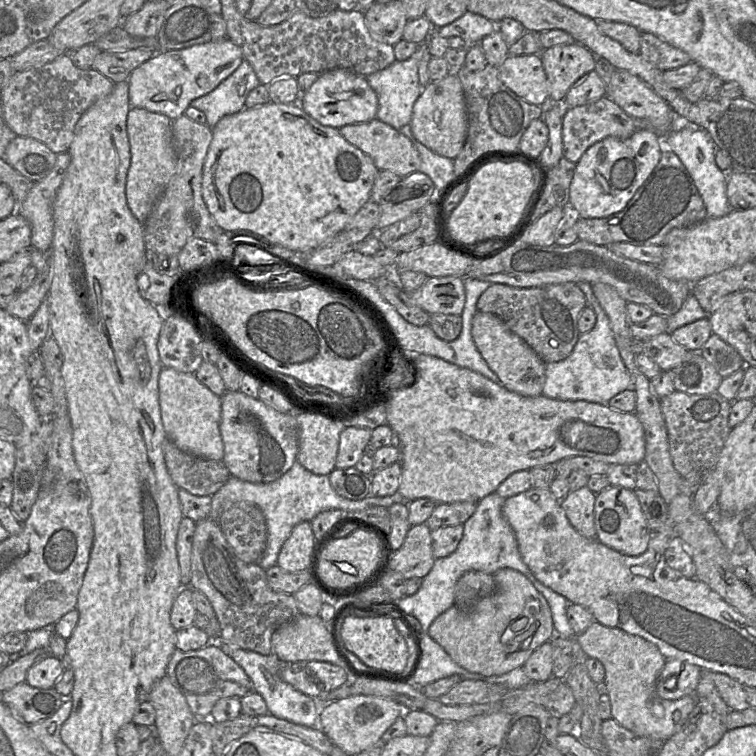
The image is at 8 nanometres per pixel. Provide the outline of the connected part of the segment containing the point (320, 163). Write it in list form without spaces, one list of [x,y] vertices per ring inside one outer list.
[[[270,101],[254,108],[246,107],[238,113],[221,118],[212,128],[212,132],[213,139],[203,168],[202,191],[210,213],[224,231],[250,231],[296,253],[309,252],[343,231],[359,209],[371,198],[371,190],[379,172],[372,159],[350,144],[341,135],[339,129],[324,126],[309,116],[299,103],[283,104]]]

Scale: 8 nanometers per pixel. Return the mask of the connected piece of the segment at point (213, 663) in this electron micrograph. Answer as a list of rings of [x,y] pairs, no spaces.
[[[213,644],[191,651],[175,649],[168,661],[166,675],[185,697],[191,712],[198,719],[210,719],[211,710],[219,699],[241,698],[253,691],[252,682],[244,670]]]

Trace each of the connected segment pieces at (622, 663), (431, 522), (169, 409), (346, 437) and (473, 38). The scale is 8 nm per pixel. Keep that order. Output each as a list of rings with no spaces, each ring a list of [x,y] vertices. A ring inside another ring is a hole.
[[[596,621],[575,639],[587,658],[597,659],[604,665],[602,689],[609,695],[612,718],[624,728],[655,743],[663,743],[675,735],[694,712],[698,700],[695,693],[678,700],[665,700],[657,694],[657,682],[666,658],[655,644]]]
[[[478,501],[439,503],[424,522],[433,531],[442,527],[464,524],[475,512]]]
[[[163,367],[159,375],[159,405],[166,437],[183,452],[210,460],[223,460],[220,433],[221,397],[201,384],[195,374]]]
[[[346,427],[340,433],[336,468],[355,466],[369,449],[373,429]]]
[[[467,11],[451,24],[436,29],[436,33],[446,39],[451,37],[462,38],[466,47],[471,48],[497,29],[498,24],[481,15]]]

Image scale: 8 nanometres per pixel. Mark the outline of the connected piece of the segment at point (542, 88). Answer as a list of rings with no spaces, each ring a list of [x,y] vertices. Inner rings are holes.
[[[539,54],[511,56],[498,66],[500,80],[530,104],[546,106],[550,102],[549,81]]]

